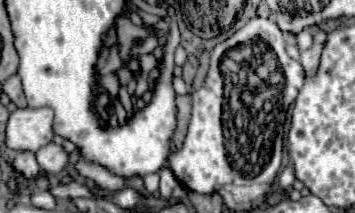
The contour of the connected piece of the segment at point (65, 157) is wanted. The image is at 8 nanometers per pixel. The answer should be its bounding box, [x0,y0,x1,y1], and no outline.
[36,142,70,174]

